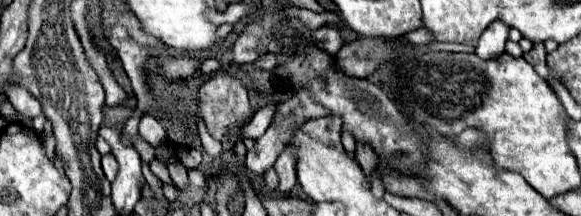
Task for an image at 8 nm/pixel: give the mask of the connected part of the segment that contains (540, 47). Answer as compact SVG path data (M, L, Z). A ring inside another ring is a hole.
M534 43L534 47L532 47L528 53L524 53L524 59L536 69L536 73L538 73L540 77L544 77L544 79L558 79L558 77L548 69L548 65L546 65L546 47L544 47L544 43Z

